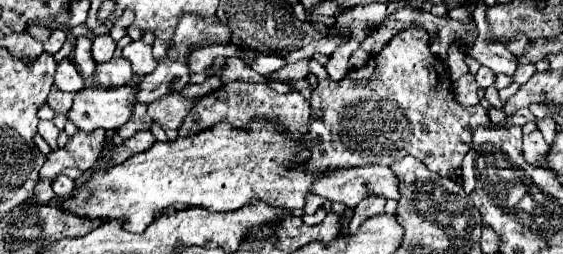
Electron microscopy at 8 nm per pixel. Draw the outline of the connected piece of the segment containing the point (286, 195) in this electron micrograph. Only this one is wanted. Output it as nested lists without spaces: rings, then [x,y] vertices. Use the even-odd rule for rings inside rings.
[[[409,27],[397,33],[383,45],[377,55],[367,61],[365,67],[351,69],[339,81],[333,81],[325,67],[315,59],[309,61],[309,71],[317,75],[319,83],[311,91],[311,119],[303,137],[295,139],[291,133],[285,133],[281,127],[277,127],[275,121],[255,119],[243,129],[219,123],[211,129],[205,129],[203,133],[179,137],[175,141],[155,141],[147,151],[129,157],[121,165],[93,171],[91,177],[77,187],[75,195],[59,205],[59,209],[87,219],[121,219],[123,229],[129,229],[131,233],[141,233],[157,215],[175,203],[187,203],[191,207],[203,205],[211,211],[233,211],[257,197],[269,205],[283,205],[285,209],[293,211],[305,207],[305,197],[311,195],[313,179],[335,169],[365,167],[375,163],[391,165],[405,155],[413,155],[437,175],[451,179],[455,177],[455,171],[461,169],[461,161],[471,147],[473,131],[481,125],[491,127],[489,113],[481,105],[463,107],[455,99],[445,65],[431,53],[429,35],[421,27]],[[303,151],[309,151],[309,159],[293,163],[293,157]]]

